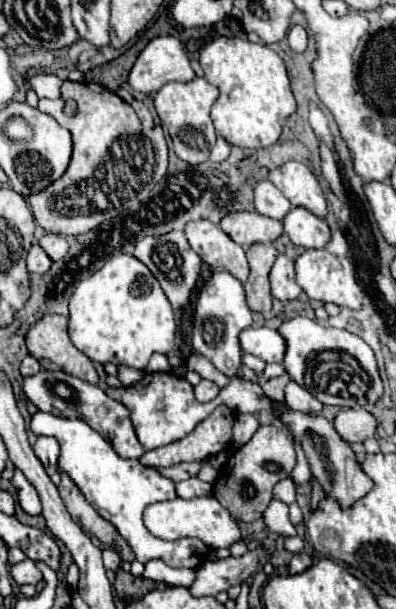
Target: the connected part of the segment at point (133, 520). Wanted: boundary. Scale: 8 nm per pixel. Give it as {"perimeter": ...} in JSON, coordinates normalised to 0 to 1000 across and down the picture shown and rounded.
{"perimeter":[[[93,675],[78,685],[73,704],[83,711],[124,714],[149,724],[149,734],[154,734],[149,770],[164,773],[189,790],[189,796],[205,803],[215,819],[250,839],[250,846],[295,865],[306,882],[316,882],[326,898],[341,905],[346,921],[371,924],[381,918],[407,918],[427,931],[472,931],[472,934],[497,934],[518,921],[528,898],[513,895],[513,888],[482,885],[482,882],[417,888],[417,885],[386,882],[361,862],[361,839],[371,829],[447,816],[442,793],[432,787],[402,780],[381,767],[361,767],[351,757],[306,754],[285,741],[280,727],[265,724],[210,688],[164,688],[134,678]]]}

